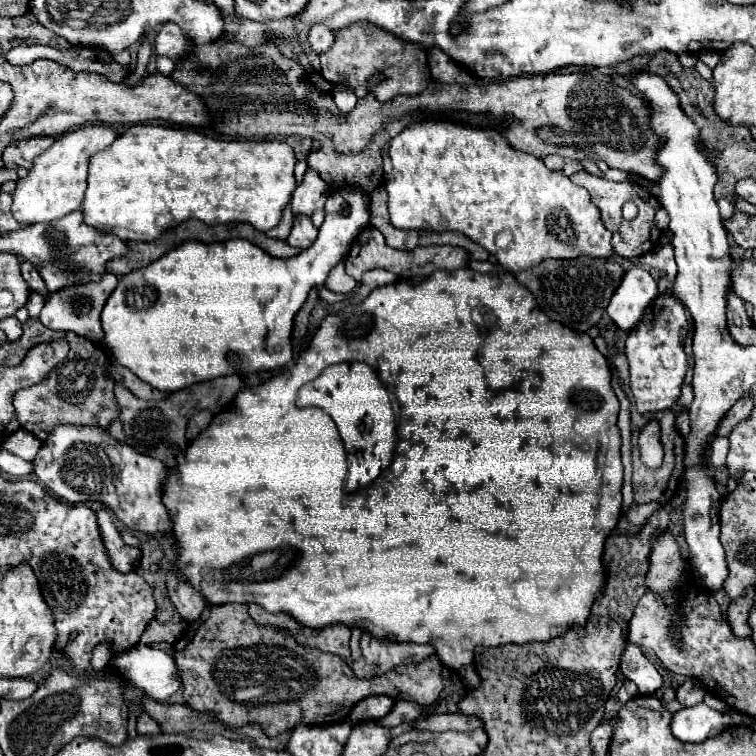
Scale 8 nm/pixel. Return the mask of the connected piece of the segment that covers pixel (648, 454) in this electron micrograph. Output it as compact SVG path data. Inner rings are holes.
M650 420L640 436L638 436L638 450L640 450L640 460L644 460L644 464L648 464L648 468L656 468L660 466L662 458L664 458L664 450L660 446L660 428L656 420Z

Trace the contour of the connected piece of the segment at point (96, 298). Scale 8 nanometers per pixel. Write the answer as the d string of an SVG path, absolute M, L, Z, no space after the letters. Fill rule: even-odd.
M108 272L108 274L104 274L104 278L100 278L100 282L66 286L60 292L52 292L52 294L48 294L48 300L40 312L40 322L50 330L64 330L64 332L70 330L70 332L76 332L78 336L84 336L84 338L100 344L102 336L104 336L104 328L100 326L100 310L104 308L104 302L108 300L108 294L112 294L116 284L118 284L118 276Z

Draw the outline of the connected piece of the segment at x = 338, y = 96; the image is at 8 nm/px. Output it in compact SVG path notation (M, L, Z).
M338 88L338 90L334 90L332 98L334 98L336 106L340 108L340 112L350 112L356 106L356 100L358 100L352 88Z

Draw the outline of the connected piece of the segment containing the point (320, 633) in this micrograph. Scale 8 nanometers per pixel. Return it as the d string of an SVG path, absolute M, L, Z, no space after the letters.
M250 606L250 616L256 624L270 624L270 626L276 626L280 630L288 630L296 638L296 642L300 642L302 646L310 646L310 648L318 648L322 652L336 654L336 656L344 658L344 662L348 662L348 664L352 662L350 646L348 646L348 642L350 642L348 626L334 624L334 626L328 626L324 630L304 630L290 616L268 614L260 606Z

